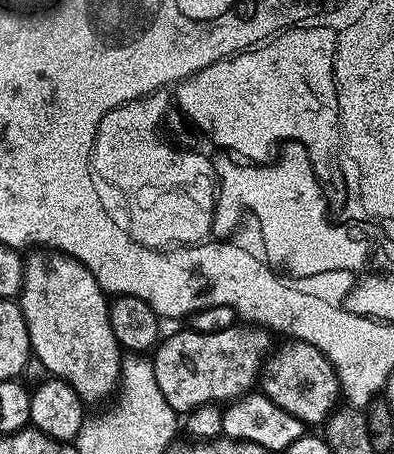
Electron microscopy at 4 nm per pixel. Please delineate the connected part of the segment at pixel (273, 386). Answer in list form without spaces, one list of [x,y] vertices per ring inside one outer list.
[[[300,338],[291,339],[286,343],[290,344],[284,345],[279,352],[277,349],[264,366],[260,377],[261,395],[268,397],[272,402],[276,402],[276,406],[280,406],[280,410],[288,410],[288,414],[300,418],[303,425],[325,425],[331,413],[340,404],[338,402],[338,400],[340,401],[340,378],[334,369],[334,361],[326,357],[326,353],[321,352],[317,344],[309,344]]]

